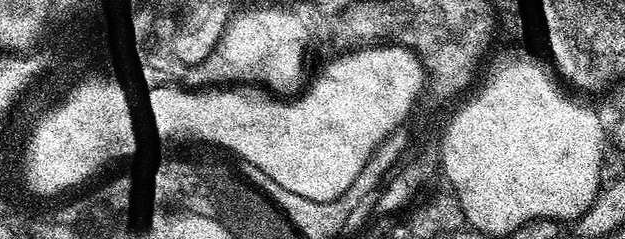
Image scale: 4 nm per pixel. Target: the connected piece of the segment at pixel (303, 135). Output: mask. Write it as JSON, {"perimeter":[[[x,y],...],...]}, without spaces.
{"perimeter":[[[369,46],[342,55],[315,78],[314,85],[299,100],[275,98],[269,91],[254,86],[222,86],[217,90],[169,86],[149,89],[146,112],[160,139],[203,140],[208,144],[206,146],[218,150],[227,148],[235,152],[233,155],[239,161],[259,167],[285,189],[315,202],[328,203],[349,191],[370,156],[390,134],[411,119],[411,113],[419,103],[422,83],[425,85],[428,80],[421,60],[406,48]]]}

